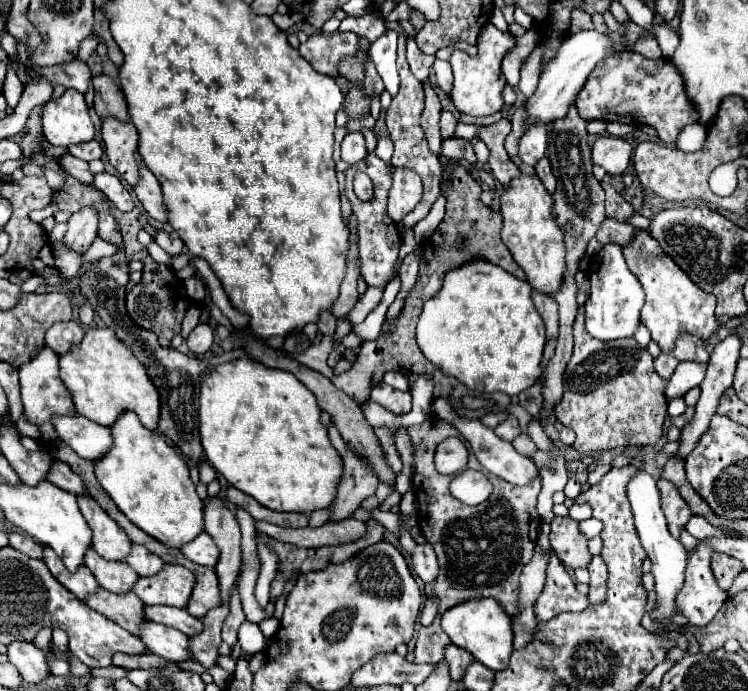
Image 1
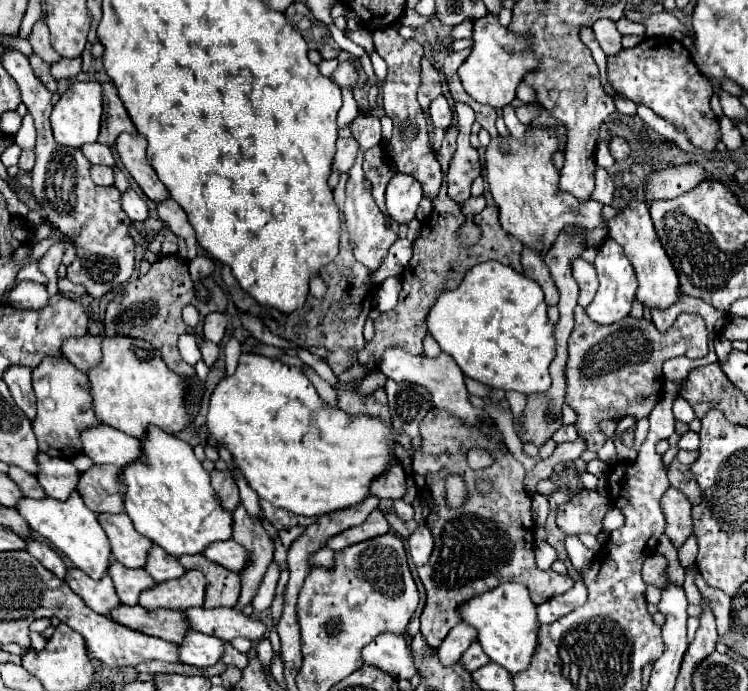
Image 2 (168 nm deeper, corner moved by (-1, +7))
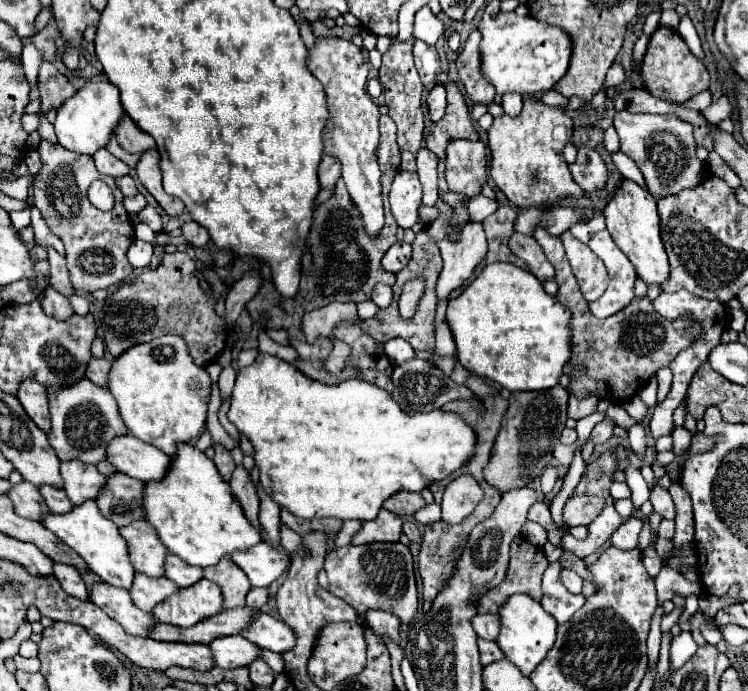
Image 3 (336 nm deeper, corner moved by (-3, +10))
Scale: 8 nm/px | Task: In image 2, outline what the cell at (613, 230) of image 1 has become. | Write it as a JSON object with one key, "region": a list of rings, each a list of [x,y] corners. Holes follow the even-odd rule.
{"region":[[[535,128],[527,134],[525,142],[517,142],[511,136],[509,138],[497,136],[489,142],[487,152],[485,152],[487,182],[489,182],[489,190],[493,194],[493,200],[499,208],[499,224],[505,228],[507,234],[515,236],[519,242],[523,242],[523,246],[531,248],[539,256],[545,256],[549,252],[549,246],[559,236],[561,228],[565,228],[569,224],[581,224],[585,228],[595,228],[595,226],[603,224],[603,228],[607,228],[607,220],[603,218],[603,204],[599,204],[595,200],[579,204],[573,196],[559,192],[559,188],[557,188],[559,186],[559,170],[555,170],[551,164],[551,154],[555,150],[557,150],[555,134],[549,128]]]}

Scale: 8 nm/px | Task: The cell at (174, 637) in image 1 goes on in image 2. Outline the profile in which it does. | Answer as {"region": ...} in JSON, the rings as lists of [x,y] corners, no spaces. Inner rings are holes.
{"region":[[[189,630],[183,636],[183,642],[177,644],[177,648],[179,648],[179,662],[203,668],[215,664],[221,658],[223,640],[215,636],[207,636],[203,632]]]}

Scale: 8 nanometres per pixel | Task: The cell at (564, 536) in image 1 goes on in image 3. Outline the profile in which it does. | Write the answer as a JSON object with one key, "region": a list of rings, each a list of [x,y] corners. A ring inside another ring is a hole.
{"region":[[[611,449],[587,465],[585,475],[563,507],[563,521],[567,527],[587,527],[603,511],[617,467]]]}

